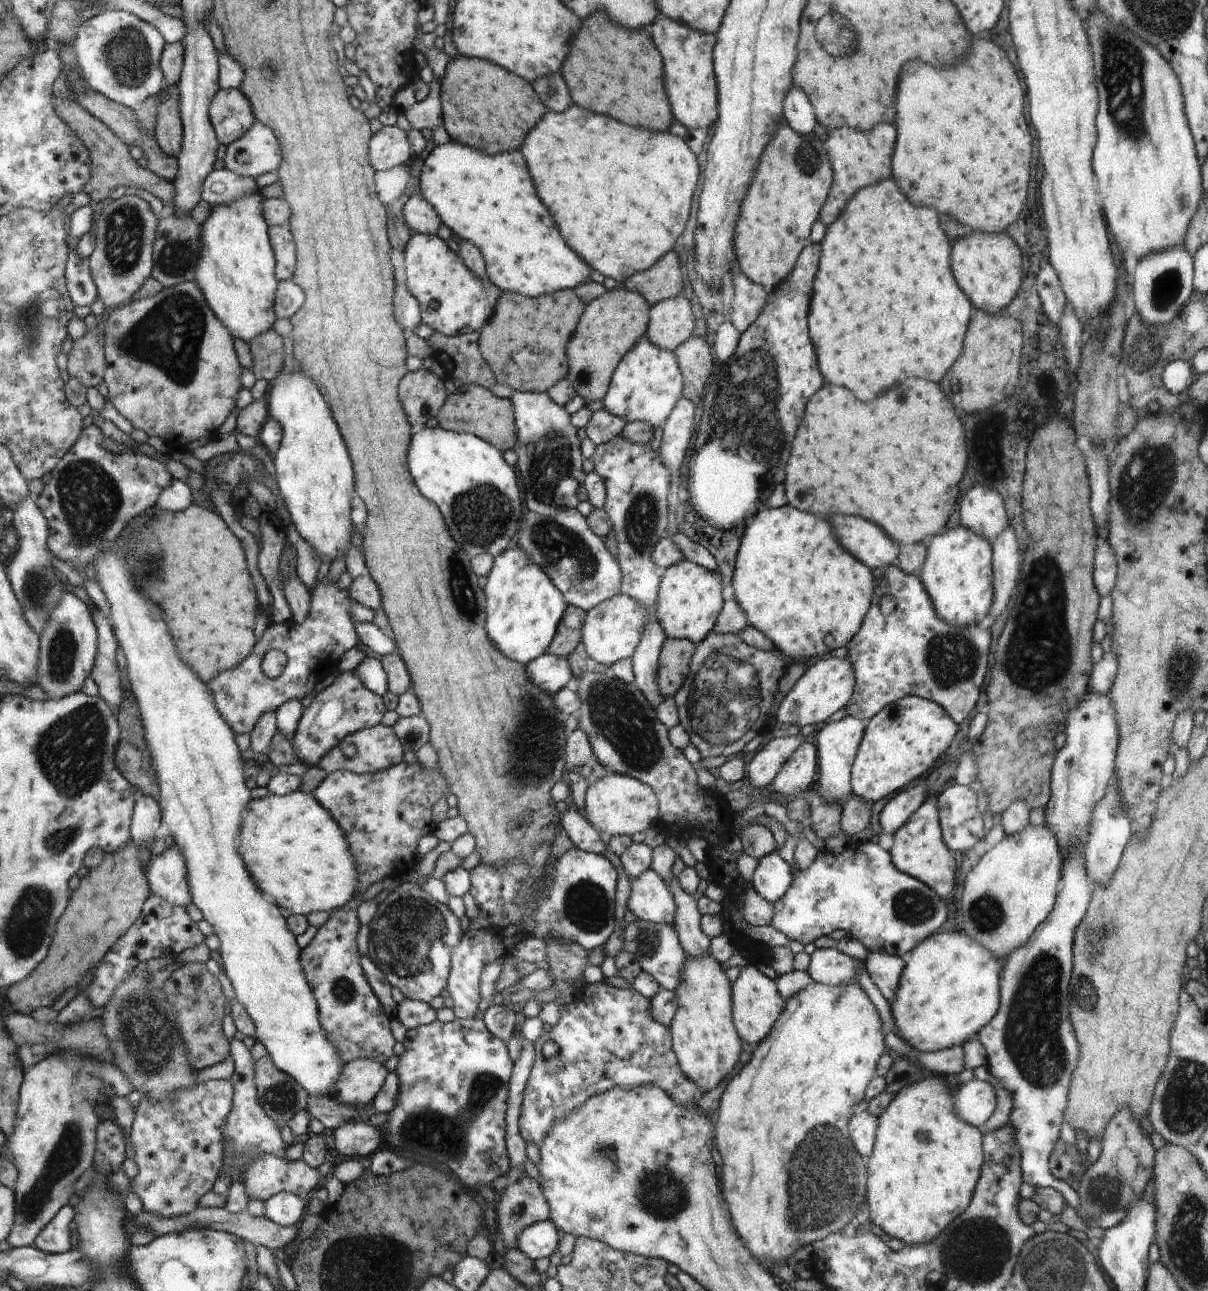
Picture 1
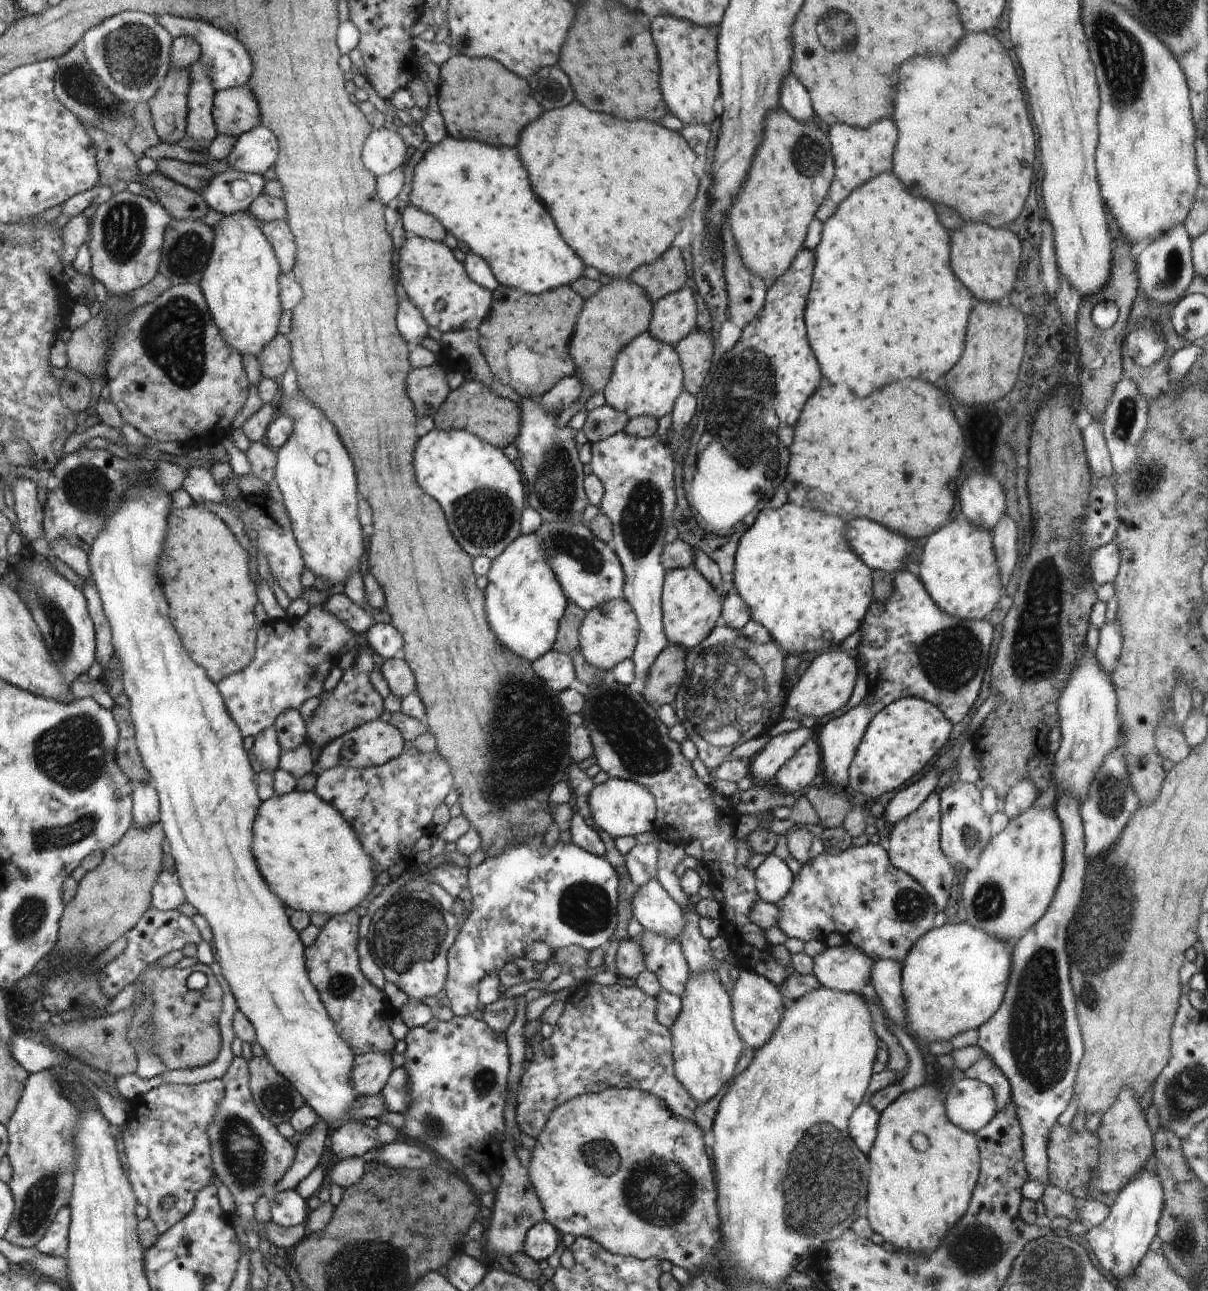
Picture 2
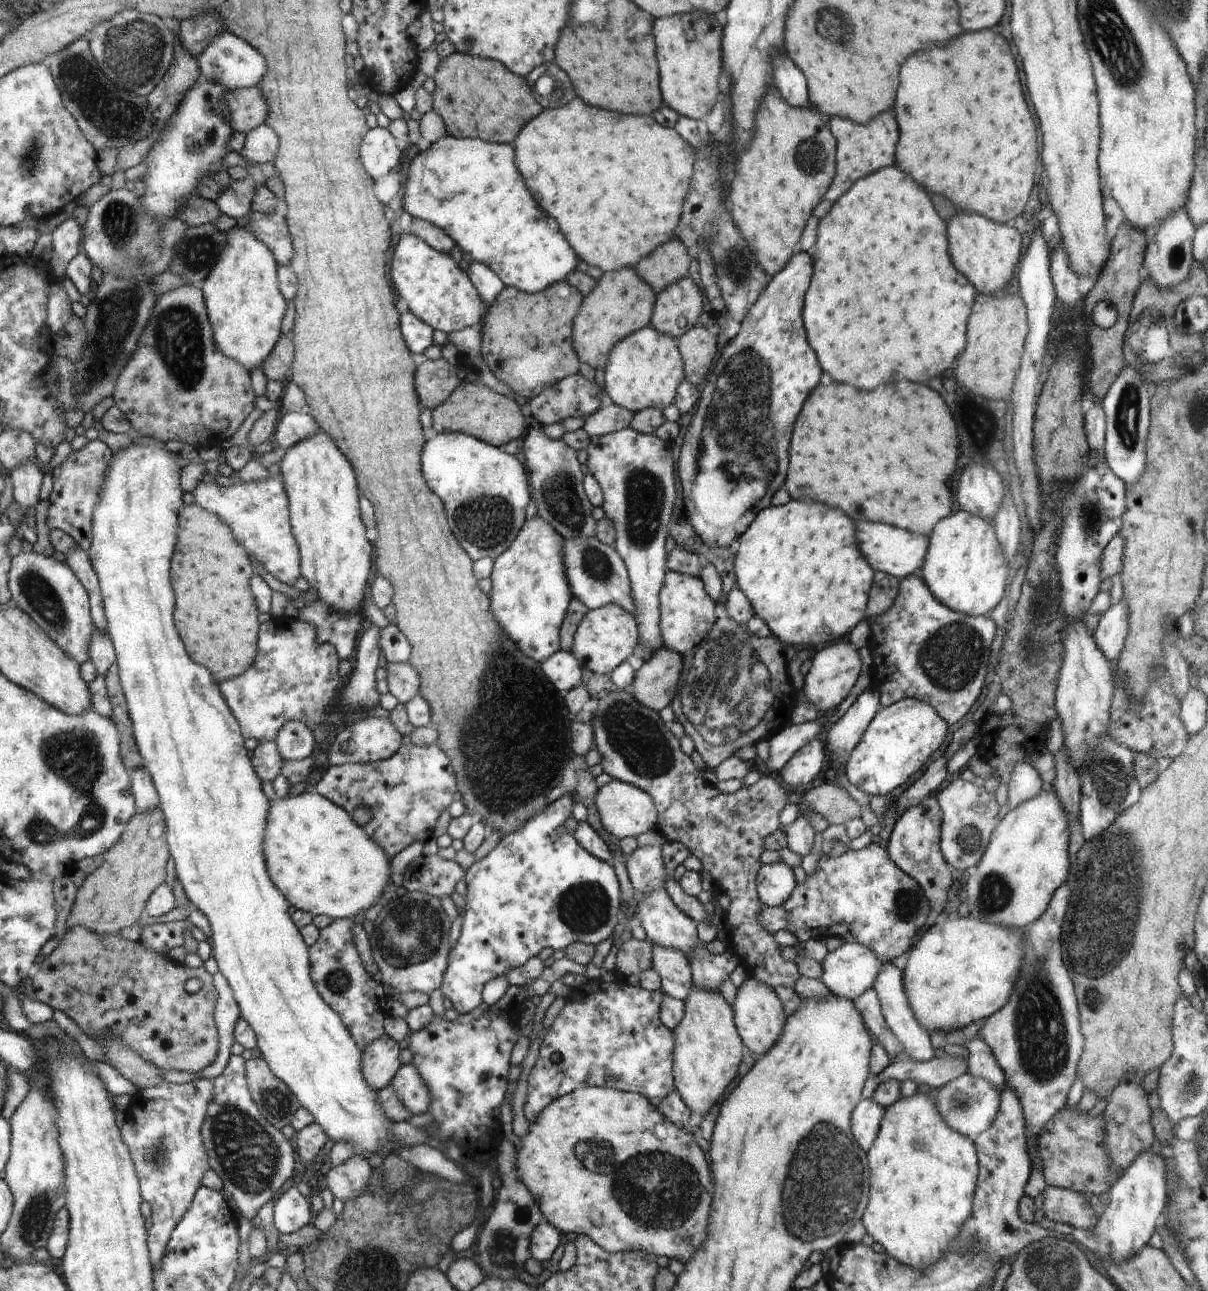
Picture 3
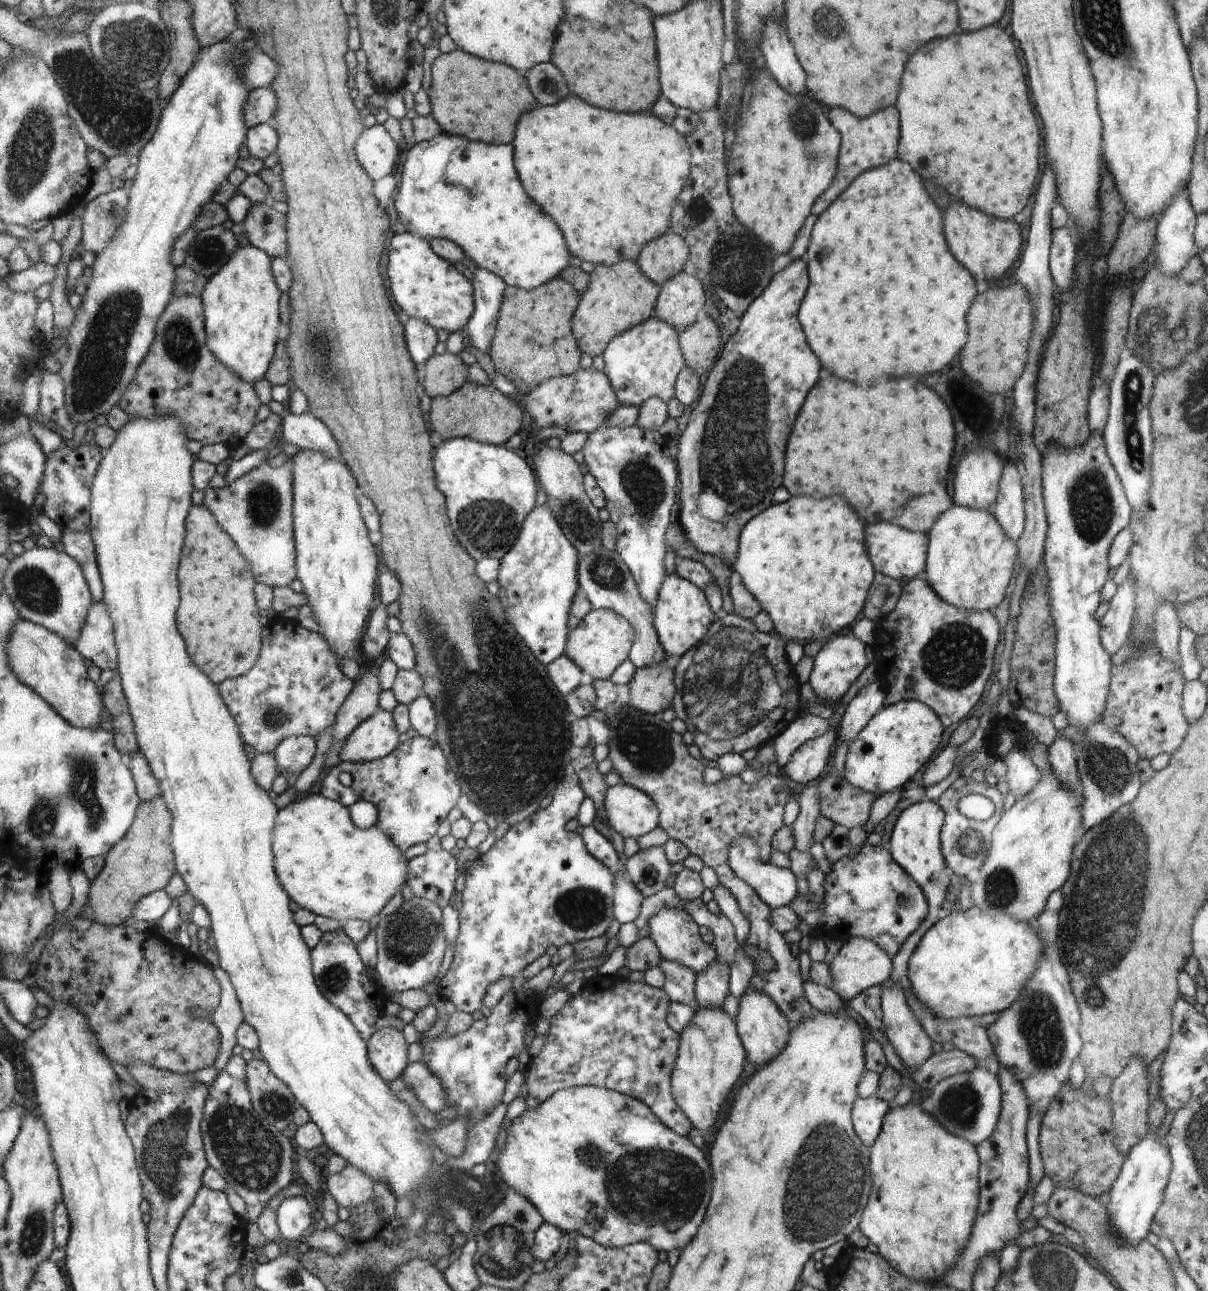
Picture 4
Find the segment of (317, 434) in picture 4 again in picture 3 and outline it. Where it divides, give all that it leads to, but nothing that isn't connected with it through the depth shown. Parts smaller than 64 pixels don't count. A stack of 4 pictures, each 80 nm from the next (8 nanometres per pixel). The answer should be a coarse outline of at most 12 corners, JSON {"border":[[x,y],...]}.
{"border":[[307,409],[283,412],[274,437],[288,450],[321,427]]}

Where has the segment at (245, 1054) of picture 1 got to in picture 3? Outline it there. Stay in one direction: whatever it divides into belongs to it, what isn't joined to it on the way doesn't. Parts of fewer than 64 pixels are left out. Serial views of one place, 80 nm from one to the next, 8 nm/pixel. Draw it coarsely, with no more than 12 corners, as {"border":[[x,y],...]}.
{"border":[[242,1056],[215,1081],[203,1134],[250,1222],[296,1154],[252,1101]]}

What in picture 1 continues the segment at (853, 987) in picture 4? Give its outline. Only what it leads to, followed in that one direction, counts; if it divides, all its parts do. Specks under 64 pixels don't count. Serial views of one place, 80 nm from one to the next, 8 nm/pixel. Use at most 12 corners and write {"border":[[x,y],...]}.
{"border":[[836,947],[817,949],[808,974],[814,982],[858,982],[865,962]]}

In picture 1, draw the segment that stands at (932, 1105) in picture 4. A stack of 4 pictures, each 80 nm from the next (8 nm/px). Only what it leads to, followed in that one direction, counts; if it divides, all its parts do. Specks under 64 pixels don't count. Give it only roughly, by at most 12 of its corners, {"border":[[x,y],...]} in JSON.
{"border":[[976,1079],[954,1096],[956,1115],[982,1129],[996,1109],[996,1090]]}

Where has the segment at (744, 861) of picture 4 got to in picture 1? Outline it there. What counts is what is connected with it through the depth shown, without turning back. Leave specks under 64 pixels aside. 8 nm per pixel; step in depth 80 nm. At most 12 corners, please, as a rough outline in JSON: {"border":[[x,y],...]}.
{"border":[[777,850],[758,861],[751,886],[774,904],[794,882]]}

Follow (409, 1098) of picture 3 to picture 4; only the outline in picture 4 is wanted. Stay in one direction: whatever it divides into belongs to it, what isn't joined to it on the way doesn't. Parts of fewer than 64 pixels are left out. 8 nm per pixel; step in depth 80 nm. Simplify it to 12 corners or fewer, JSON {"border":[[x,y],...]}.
{"border":[[424,1063],[401,1077],[431,1113],[447,1105],[444,1090]]}

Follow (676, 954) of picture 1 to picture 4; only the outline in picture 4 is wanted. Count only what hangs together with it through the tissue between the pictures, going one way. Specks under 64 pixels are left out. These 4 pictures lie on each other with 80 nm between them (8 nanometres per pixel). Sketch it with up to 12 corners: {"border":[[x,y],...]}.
{"border":[[664,959],[661,986],[672,1001],[695,1002],[698,975]]}

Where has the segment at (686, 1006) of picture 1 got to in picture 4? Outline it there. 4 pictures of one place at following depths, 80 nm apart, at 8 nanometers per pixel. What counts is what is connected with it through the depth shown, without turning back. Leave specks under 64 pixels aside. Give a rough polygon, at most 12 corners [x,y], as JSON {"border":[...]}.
{"border":[[696,1002],[672,1091],[704,1136],[747,1061],[734,1020]]}

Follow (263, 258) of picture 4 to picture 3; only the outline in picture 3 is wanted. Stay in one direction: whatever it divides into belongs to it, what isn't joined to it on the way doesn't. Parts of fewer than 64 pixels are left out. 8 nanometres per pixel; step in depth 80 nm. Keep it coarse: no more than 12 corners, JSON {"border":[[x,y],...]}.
{"border":[[228,228],[201,283],[216,347],[261,368],[286,300],[276,259]]}

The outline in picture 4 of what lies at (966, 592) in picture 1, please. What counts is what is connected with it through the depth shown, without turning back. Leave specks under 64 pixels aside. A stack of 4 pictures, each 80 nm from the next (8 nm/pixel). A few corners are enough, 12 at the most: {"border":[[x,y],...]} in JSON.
{"border":[[952,506],[925,578],[955,607],[994,613],[1016,546],[988,511]]}

